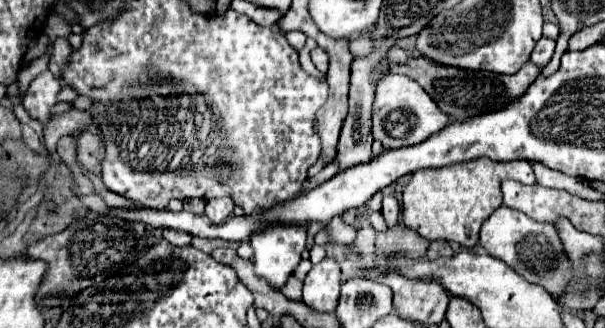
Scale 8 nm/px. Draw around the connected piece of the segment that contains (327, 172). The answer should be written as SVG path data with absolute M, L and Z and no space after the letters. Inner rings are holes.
M337 157L333 162L324 167L318 174L314 177L311 177L310 182L308 182L311 186L320 185L321 183L331 179L338 172L338 160ZM312 179L312 184L311 184Z

